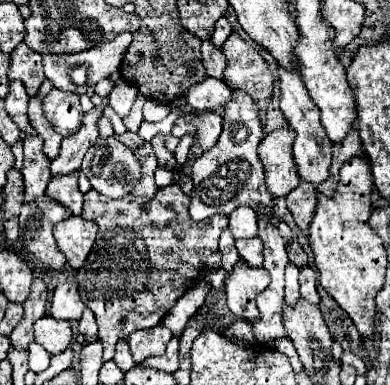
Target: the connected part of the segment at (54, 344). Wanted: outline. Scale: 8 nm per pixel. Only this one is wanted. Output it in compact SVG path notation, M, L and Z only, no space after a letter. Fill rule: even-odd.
M42 317L34 323L36 341L50 353L58 355L66 351L72 343L72 325L70 321L58 321L54 317Z

